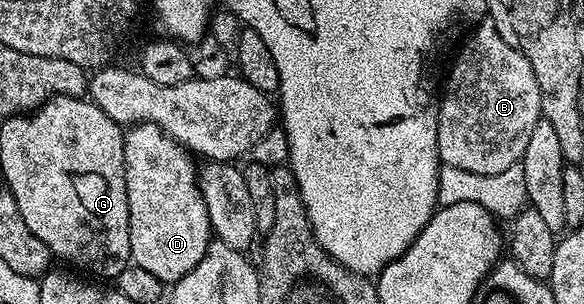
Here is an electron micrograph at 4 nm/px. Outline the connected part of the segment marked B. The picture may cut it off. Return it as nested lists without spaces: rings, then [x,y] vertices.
[[[481,21],[473,30],[439,99],[438,152],[445,166],[478,172],[478,176],[494,176],[523,159],[534,124],[542,120],[540,93],[528,58],[502,40],[493,22]]]

